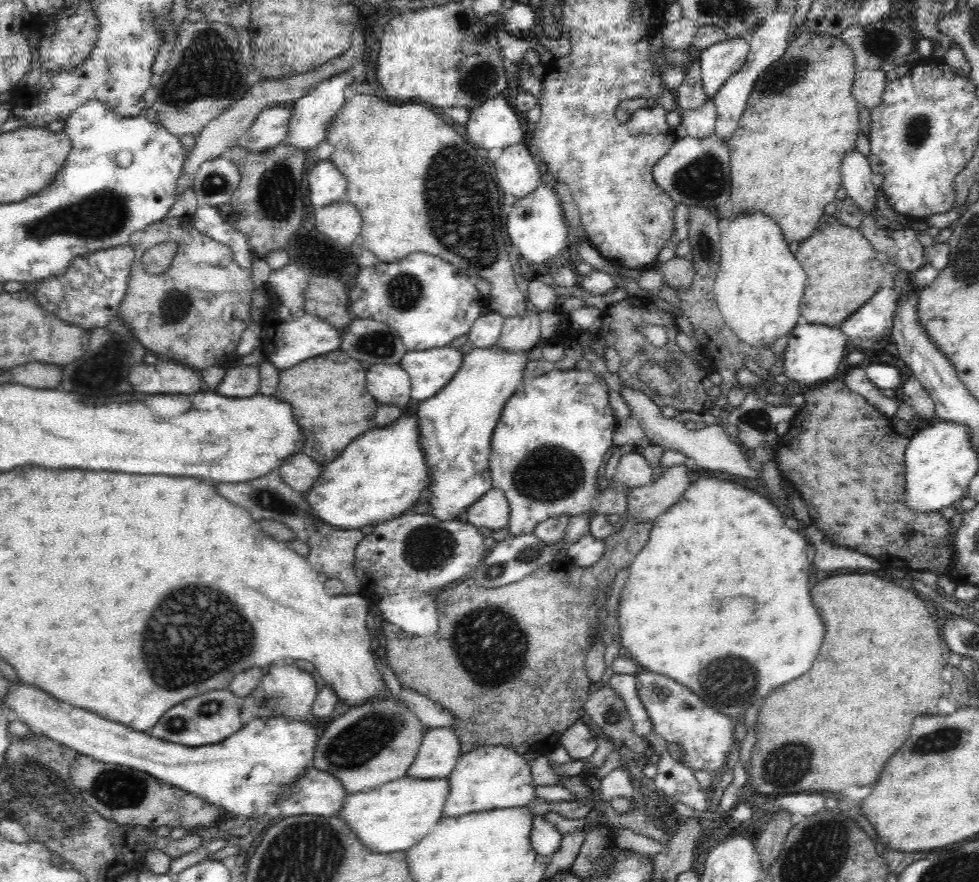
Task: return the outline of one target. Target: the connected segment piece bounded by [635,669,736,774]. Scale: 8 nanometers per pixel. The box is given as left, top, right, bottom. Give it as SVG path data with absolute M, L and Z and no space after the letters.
M641 669L635 677L636 692L650 714L654 731L668 742L678 742L686 750L686 760L690 762L690 766L698 766L699 769L708 770L710 774L724 768L736 722L730 720L725 713L704 704L699 696L675 680L655 677L649 671Z

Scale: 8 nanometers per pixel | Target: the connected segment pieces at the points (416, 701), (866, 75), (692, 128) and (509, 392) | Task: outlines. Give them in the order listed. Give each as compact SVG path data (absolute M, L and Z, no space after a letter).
M406 690L406 705L416 713L416 716L422 721L428 729L446 728L450 724L458 724L458 716L454 712L442 708L440 704L434 704L426 696L420 696L412 690Z
M881 68L864 69L857 71L854 76L852 95L868 112L871 109L878 108L878 104L882 104L884 88L889 83L886 81L886 71Z
M712 100L706 102L698 110L680 111L681 125L684 126L690 138L704 140L715 134L715 122L717 120L717 108Z
M500 345L474 347L471 352L464 355L462 366L454 374L454 378L433 398L426 400L416 412L419 430L422 431L422 452L426 455L426 466L430 467L430 502L434 506L434 518L442 520L450 514L464 512L464 508L493 487L489 469L492 434L507 401L526 381L524 370L528 366L529 351L510 351Z

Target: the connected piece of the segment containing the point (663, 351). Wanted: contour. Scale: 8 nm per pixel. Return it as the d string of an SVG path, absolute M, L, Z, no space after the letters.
M627 297L620 302L616 302L608 308L604 308L602 312L602 326L596 333L602 341L604 341L609 348L616 350L621 358L621 370L618 372L620 378L623 380L623 386L631 388L632 390L646 391L646 386L637 380L636 374L638 369L648 361L656 363L668 360L668 346L666 348L656 347L652 345L638 328L643 328L648 324L661 325L666 328L668 335L668 344L676 342L676 334L679 331L676 325L676 320L671 316L670 311L663 304L654 301L651 298Z

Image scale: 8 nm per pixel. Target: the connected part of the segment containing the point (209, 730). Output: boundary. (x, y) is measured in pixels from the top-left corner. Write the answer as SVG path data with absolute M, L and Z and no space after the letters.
M228 689L206 692L202 696L192 696L190 700L184 700L182 704L166 710L158 722L153 724L147 732L159 740L182 744L186 747L196 748L218 744L220 740L234 735L234 732L243 725L238 717L241 705L242 700L234 697Z

